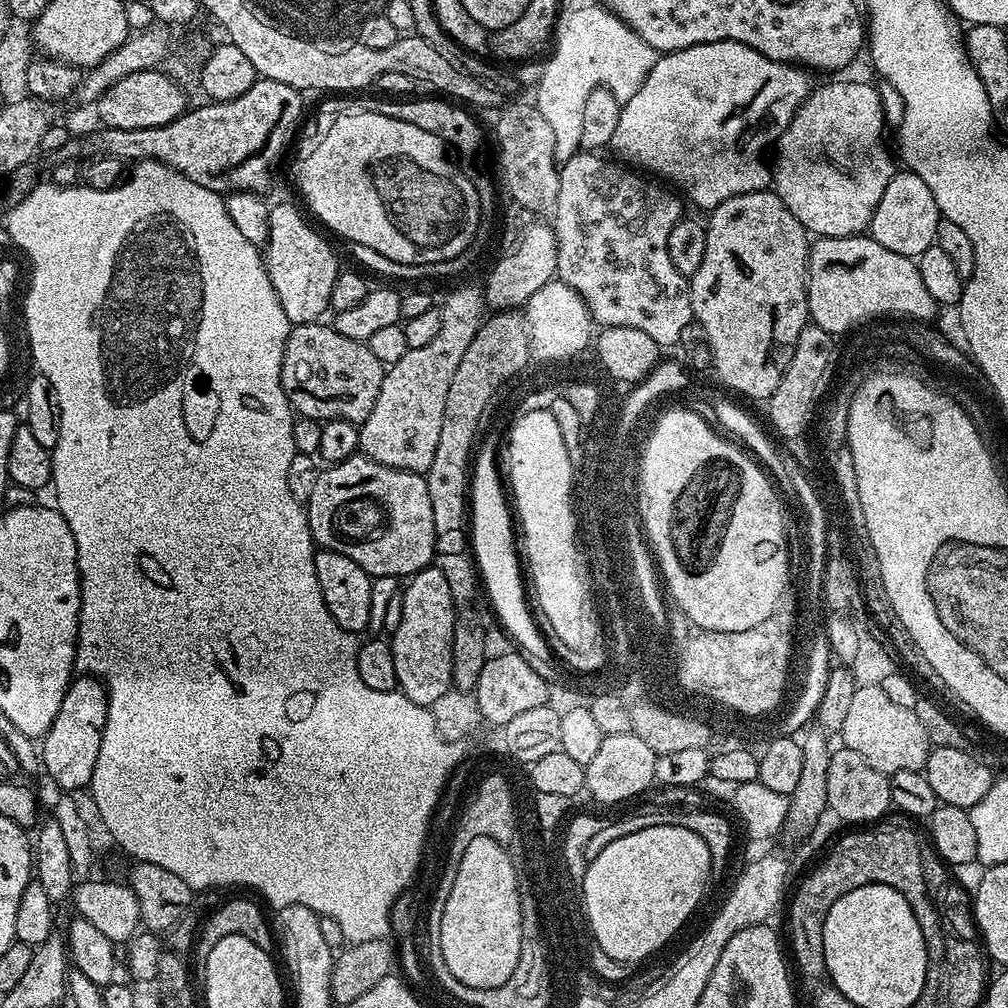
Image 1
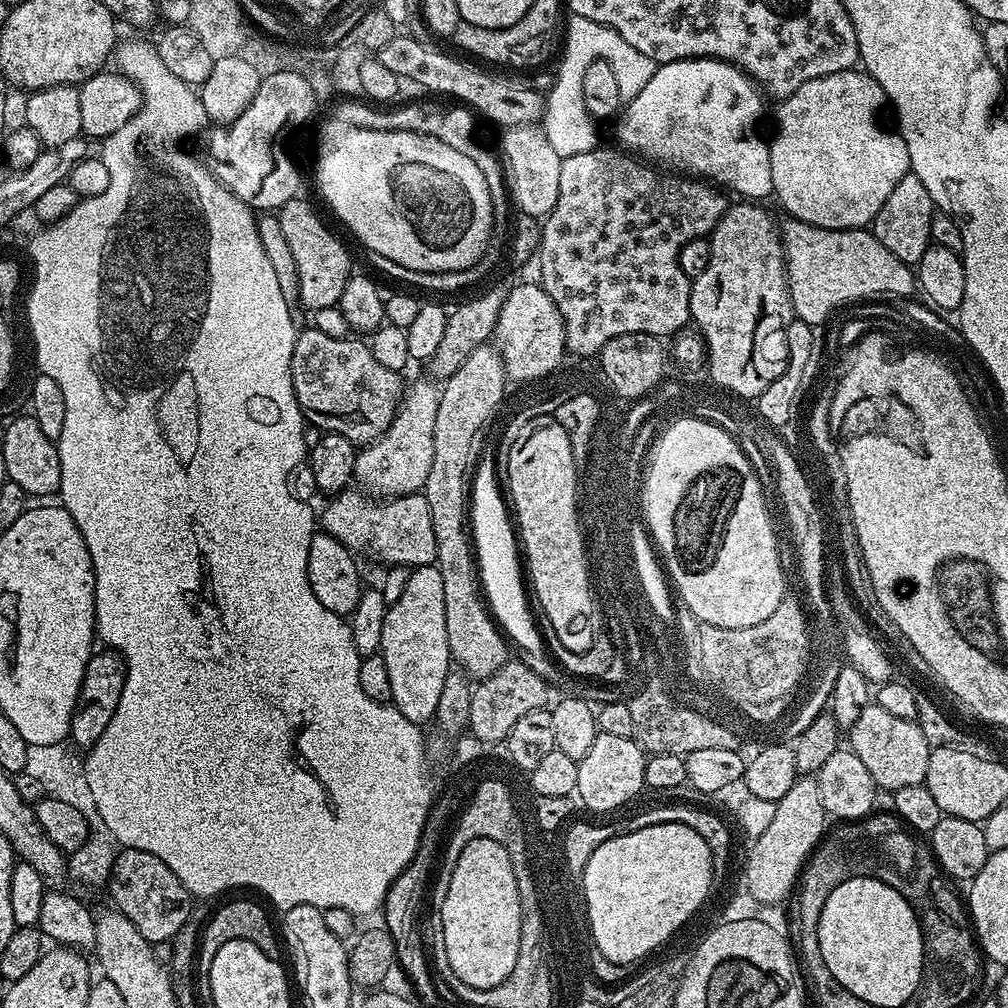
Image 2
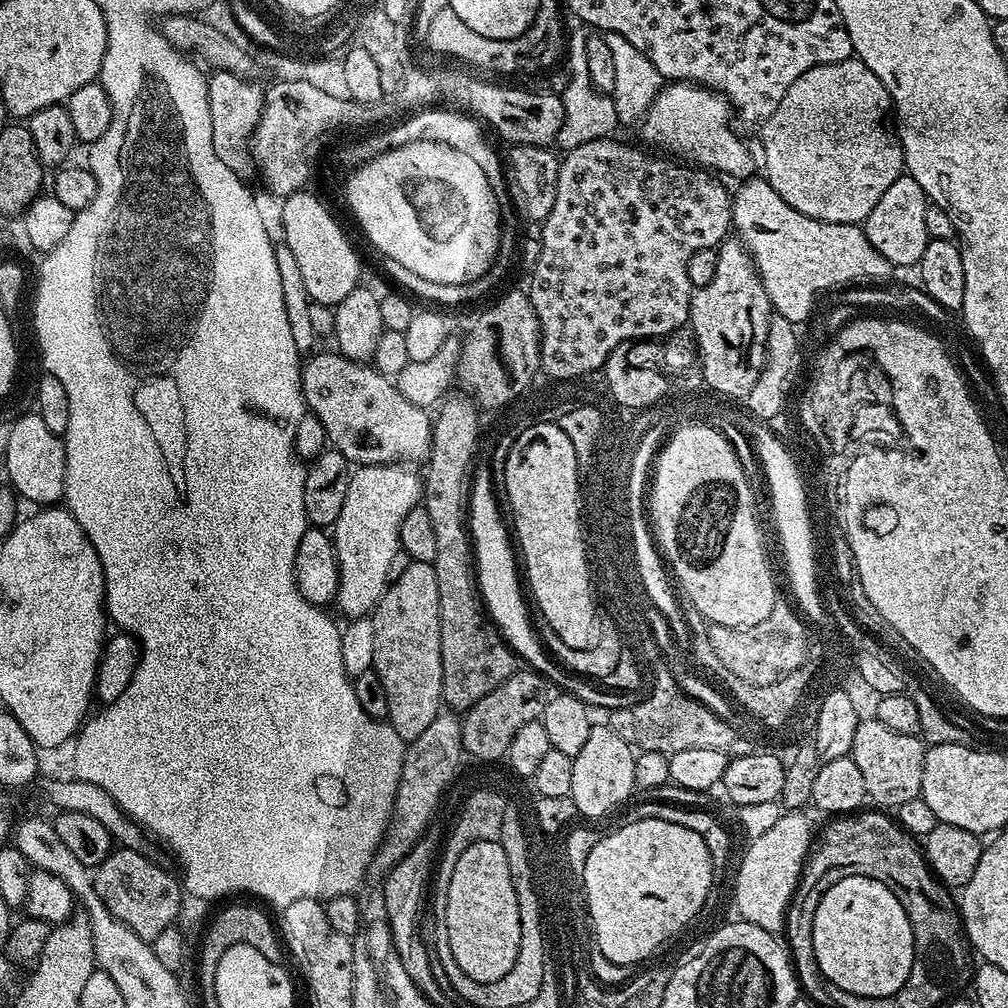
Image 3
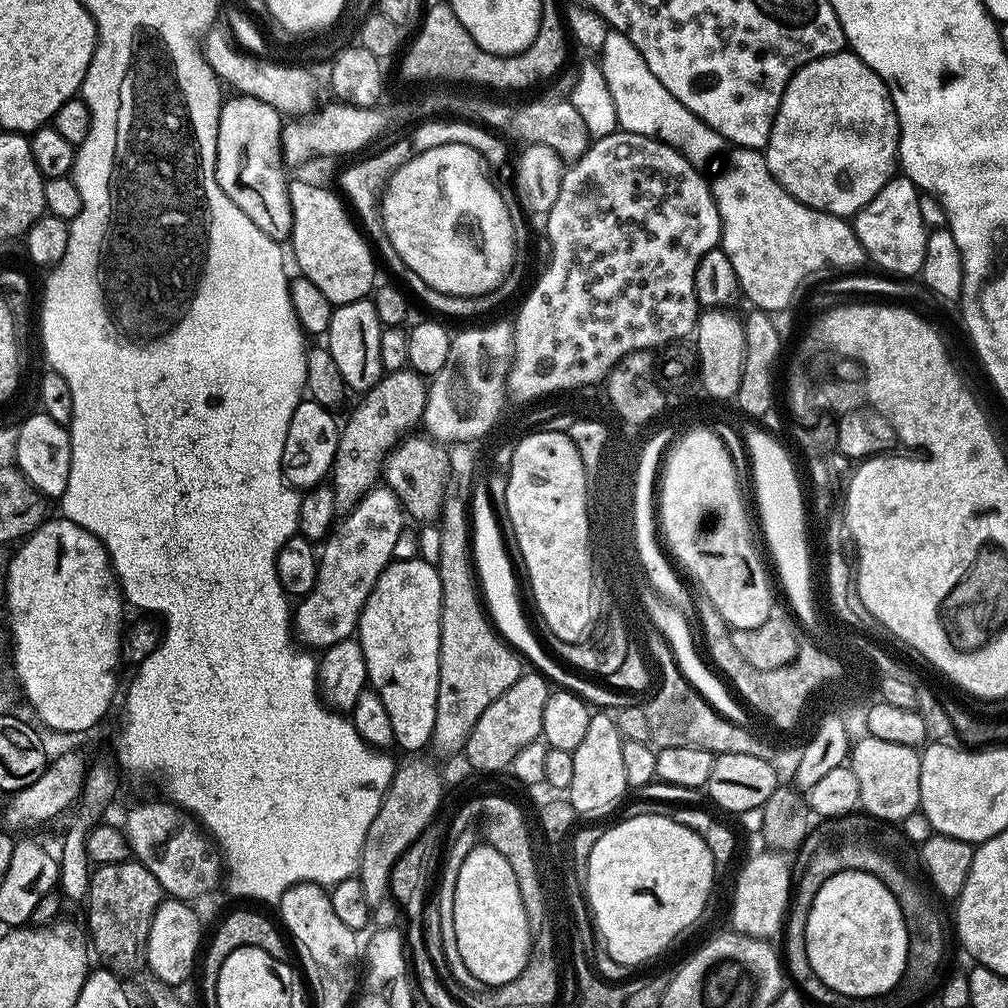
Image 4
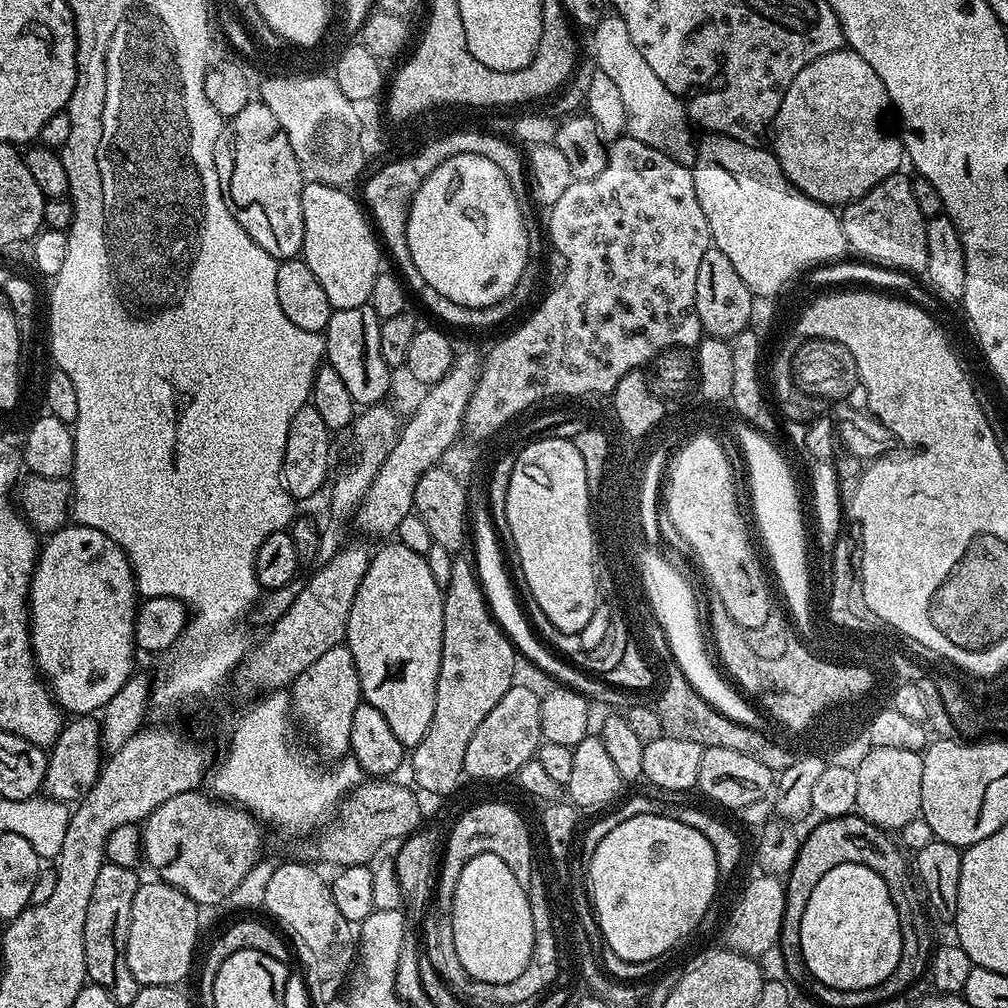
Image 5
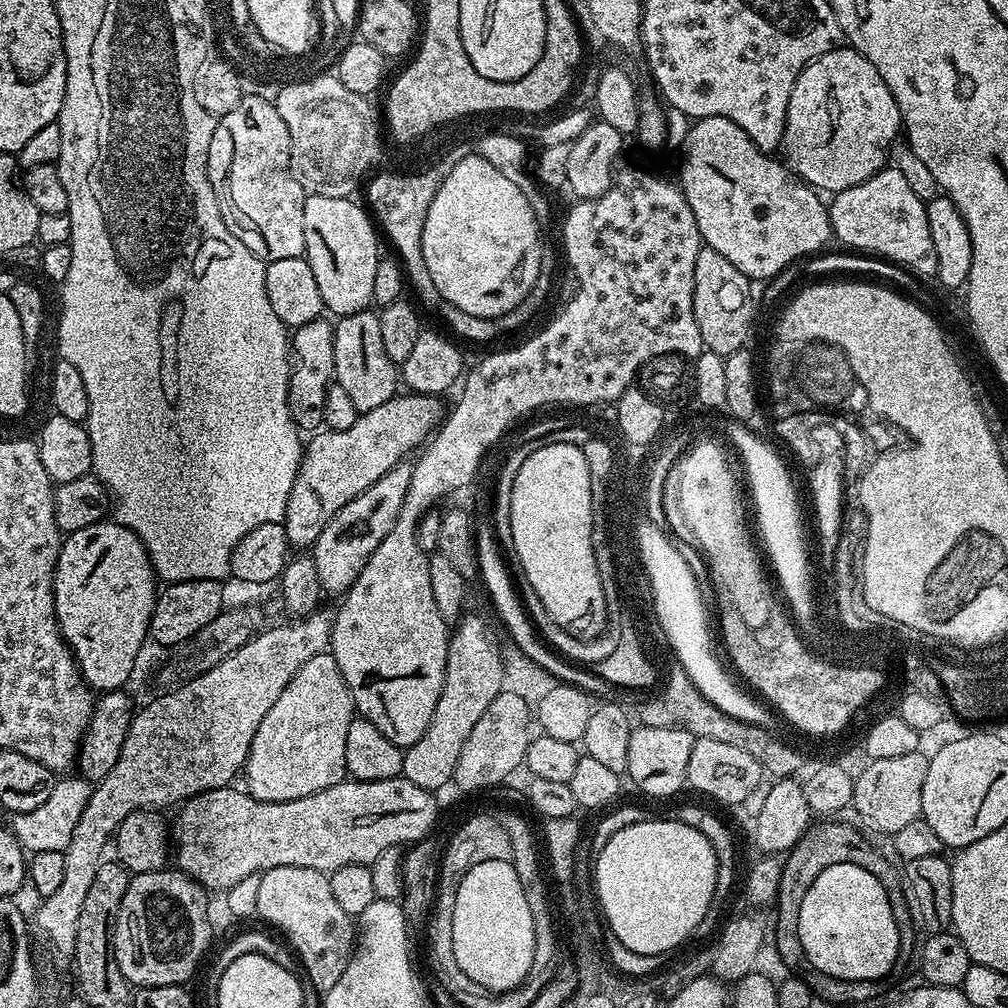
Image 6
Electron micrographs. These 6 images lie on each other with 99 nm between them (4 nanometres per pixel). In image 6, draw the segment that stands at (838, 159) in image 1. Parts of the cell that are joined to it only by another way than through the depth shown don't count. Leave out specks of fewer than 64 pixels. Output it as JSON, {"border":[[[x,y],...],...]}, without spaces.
{"border":[[[841,46],[810,61],[798,74],[798,82],[794,82],[794,90],[790,90],[790,102],[786,110],[782,156],[787,167],[805,184],[821,193],[835,194],[850,190],[850,186],[858,186],[858,182],[866,182],[866,178],[885,167],[890,149],[897,143],[901,132],[898,102],[894,102],[890,86],[882,82],[882,74],[874,70],[874,62],[870,62],[854,47]]]}

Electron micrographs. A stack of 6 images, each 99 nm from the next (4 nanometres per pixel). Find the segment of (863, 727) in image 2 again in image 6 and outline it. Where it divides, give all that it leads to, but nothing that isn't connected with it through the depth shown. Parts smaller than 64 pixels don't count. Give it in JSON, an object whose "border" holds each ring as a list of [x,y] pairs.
{"border":[[[923,751],[901,754],[898,758],[878,758],[868,760],[861,772],[854,776],[852,786],[851,807],[858,810],[860,815],[859,823],[865,829],[875,832],[895,834],[907,826],[910,822],[921,819],[922,810],[922,782],[926,782],[926,770],[928,769],[928,756]]]}

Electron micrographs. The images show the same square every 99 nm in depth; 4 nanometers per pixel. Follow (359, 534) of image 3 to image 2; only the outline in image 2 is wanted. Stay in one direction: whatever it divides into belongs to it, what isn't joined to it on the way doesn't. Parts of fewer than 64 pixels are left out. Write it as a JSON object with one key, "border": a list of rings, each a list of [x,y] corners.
{"border":[[[416,380],[405,387],[396,417],[388,429],[371,444],[365,444],[357,451],[355,479],[361,480],[369,493],[377,492],[372,494],[391,498],[408,496],[423,489],[430,474],[430,462],[434,462],[434,418],[438,418],[439,401],[440,388],[428,380]]]}

